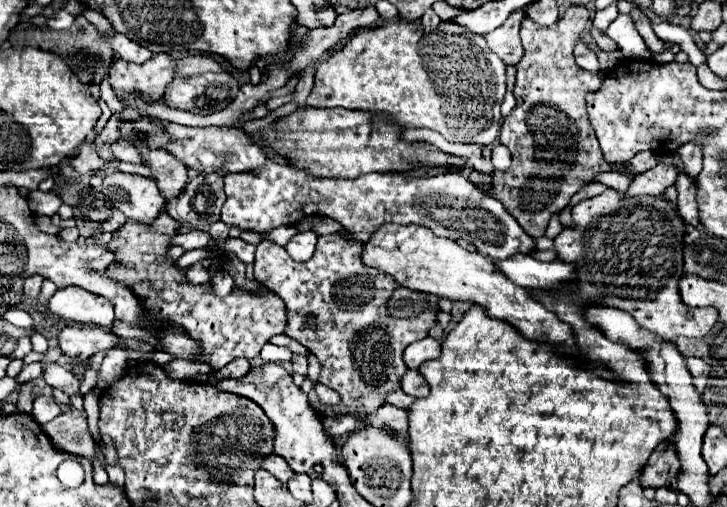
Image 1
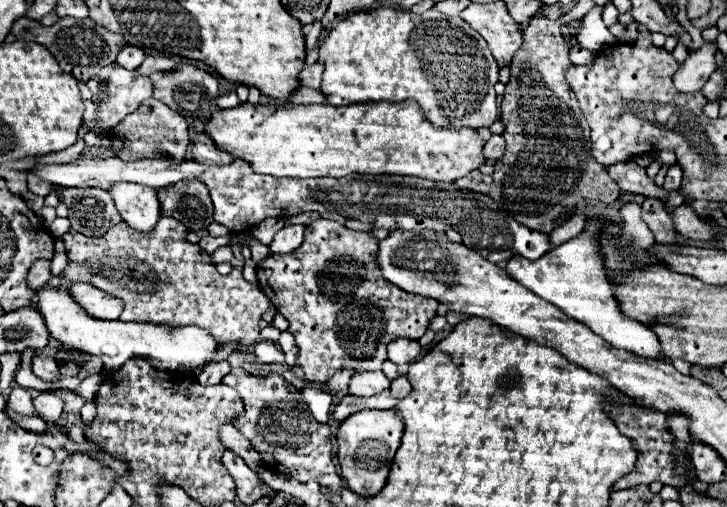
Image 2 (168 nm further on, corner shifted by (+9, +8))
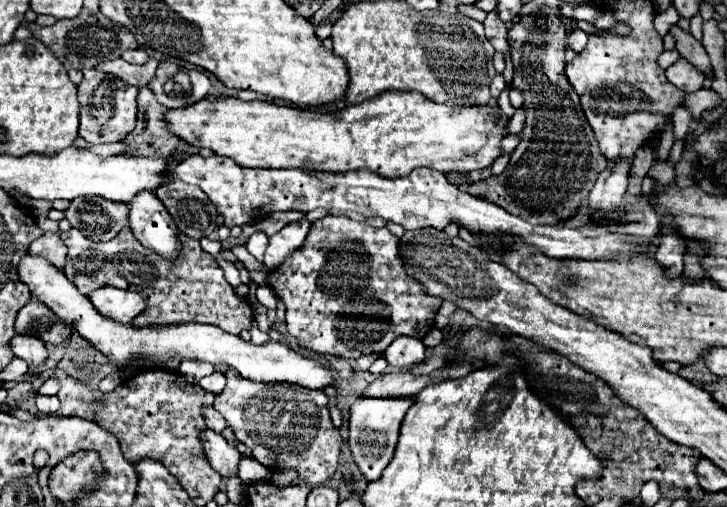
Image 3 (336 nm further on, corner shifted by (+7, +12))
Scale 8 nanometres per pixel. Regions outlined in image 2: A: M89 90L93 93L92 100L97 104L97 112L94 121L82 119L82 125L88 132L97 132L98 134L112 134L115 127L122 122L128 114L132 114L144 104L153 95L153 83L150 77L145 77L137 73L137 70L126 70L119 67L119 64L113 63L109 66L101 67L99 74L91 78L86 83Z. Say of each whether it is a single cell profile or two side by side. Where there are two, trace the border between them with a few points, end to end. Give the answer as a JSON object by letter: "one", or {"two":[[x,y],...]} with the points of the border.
{"A":"one"}

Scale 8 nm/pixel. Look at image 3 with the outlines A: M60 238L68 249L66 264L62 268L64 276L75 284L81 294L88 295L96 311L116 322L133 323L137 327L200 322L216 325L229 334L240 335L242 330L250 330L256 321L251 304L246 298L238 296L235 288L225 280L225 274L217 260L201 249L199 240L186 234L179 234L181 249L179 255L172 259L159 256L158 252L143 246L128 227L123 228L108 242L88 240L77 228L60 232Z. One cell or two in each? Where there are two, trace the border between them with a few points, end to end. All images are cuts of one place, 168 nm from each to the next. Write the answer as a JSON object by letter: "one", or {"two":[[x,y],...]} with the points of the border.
{"A":{"two":[[87,294],[102,285],[111,285],[135,291],[142,298],[145,306],[132,322]]}}

